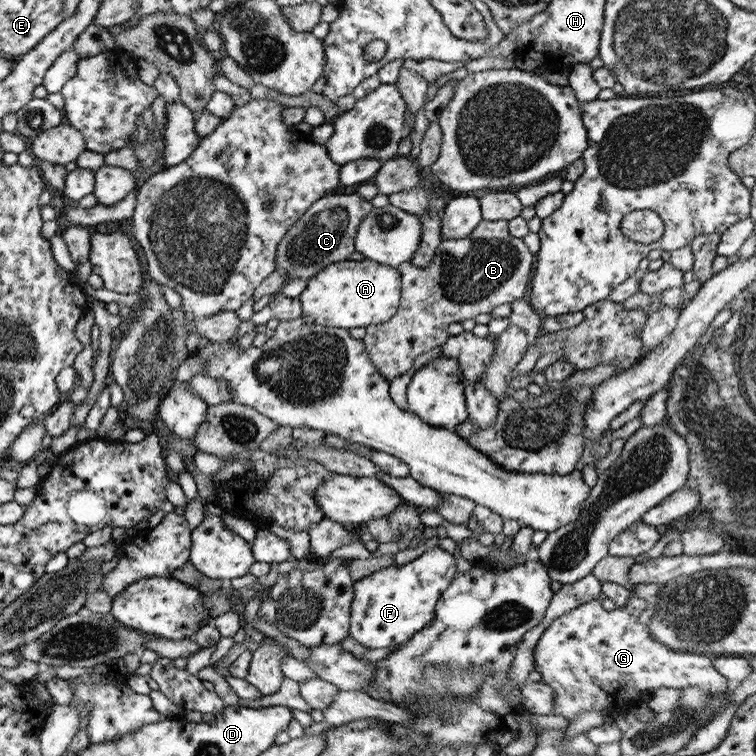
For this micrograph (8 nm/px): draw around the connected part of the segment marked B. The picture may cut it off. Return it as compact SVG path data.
M483 220L475 226L475 228L461 240L442 240L436 248L434 257L432 261L425 267L413 266L410 261L402 262L396 267L400 276L400 299L398 302L397 310L393 316L390 316L385 322L380 322L375 326L369 325L365 327L365 335L360 339L364 344L364 349L366 350L367 356L373 364L374 368L379 371L379 374L387 381L393 380L396 376L403 374L409 370L412 366L413 358L427 352L435 346L440 346L446 341L448 334L446 333L446 328L451 322L461 322L466 318L472 318L477 316L477 314L490 314L491 309L499 304L507 304L513 302L515 299L521 299L523 292L527 290L527 282L529 282L529 274L531 274L531 266L533 266L533 253L529 252L522 238L512 237L508 233L508 221L495 221L495 220Z

